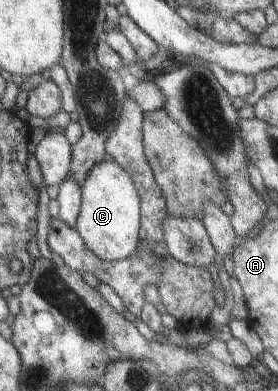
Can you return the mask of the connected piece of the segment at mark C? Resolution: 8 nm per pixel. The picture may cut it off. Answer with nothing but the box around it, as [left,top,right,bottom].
[75,161,140,260]

